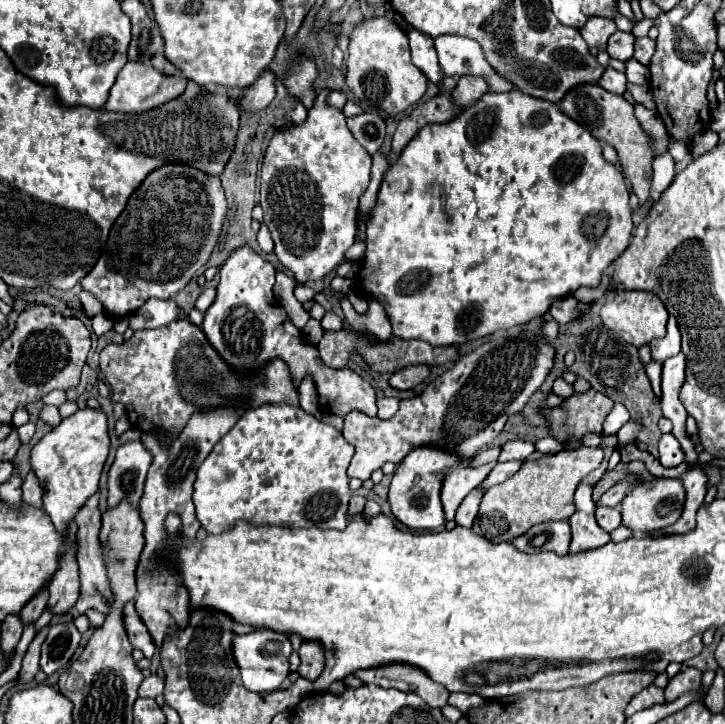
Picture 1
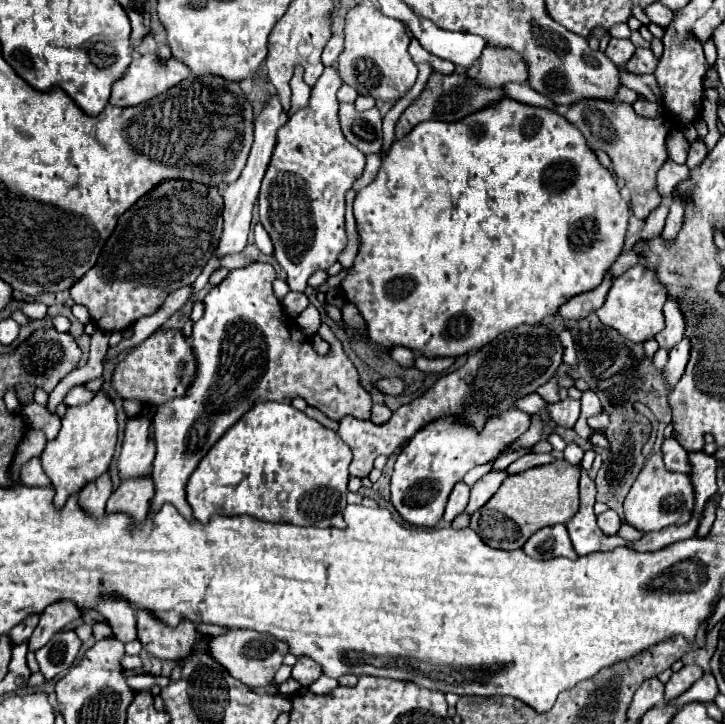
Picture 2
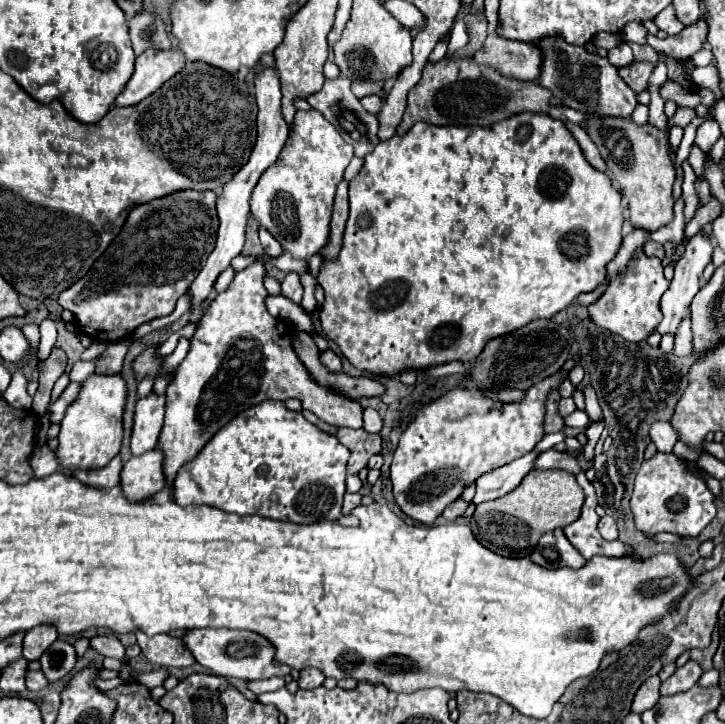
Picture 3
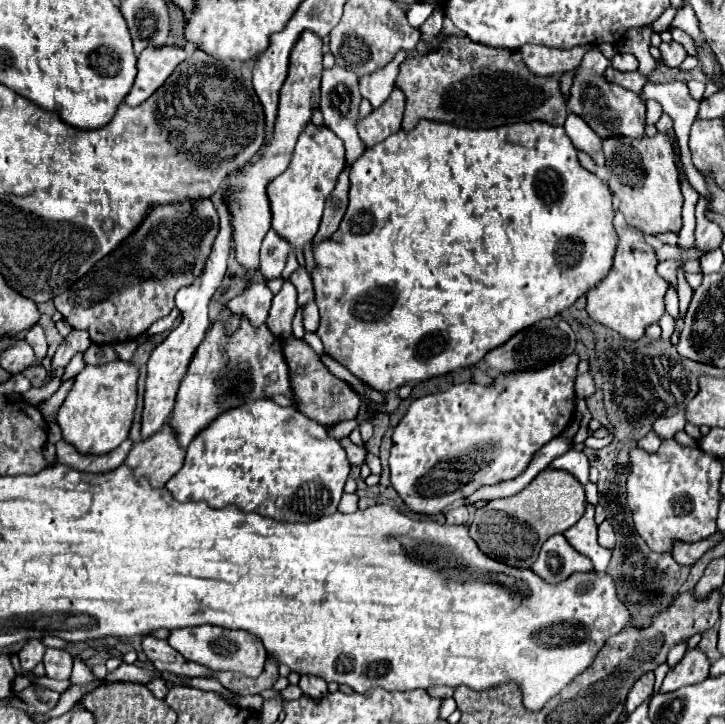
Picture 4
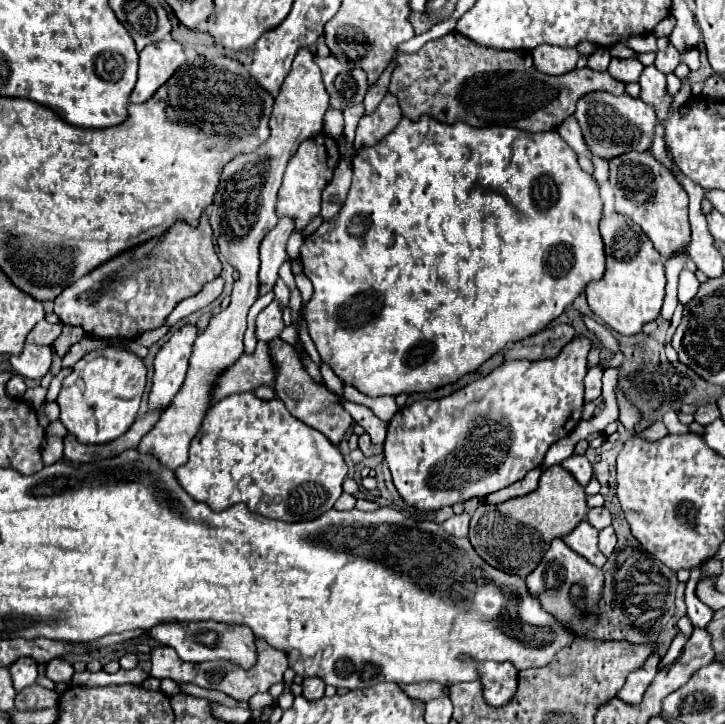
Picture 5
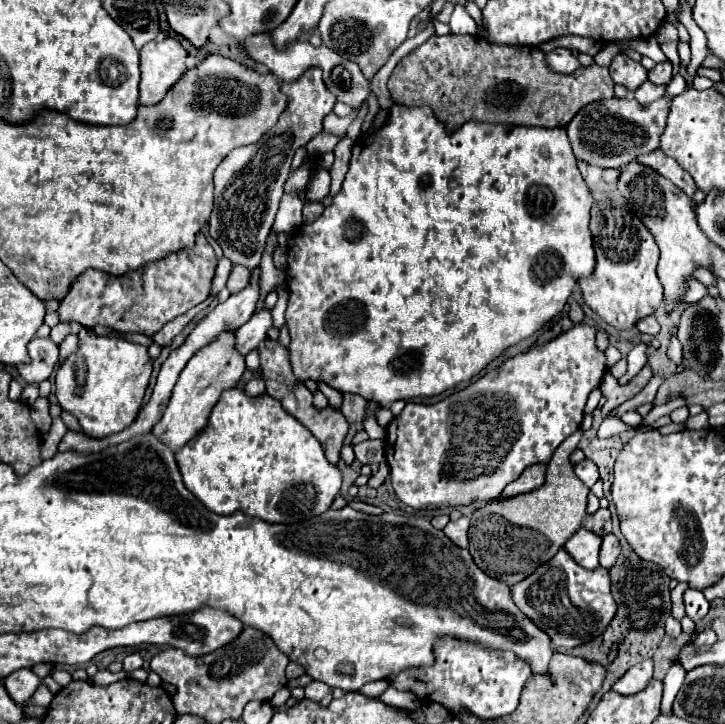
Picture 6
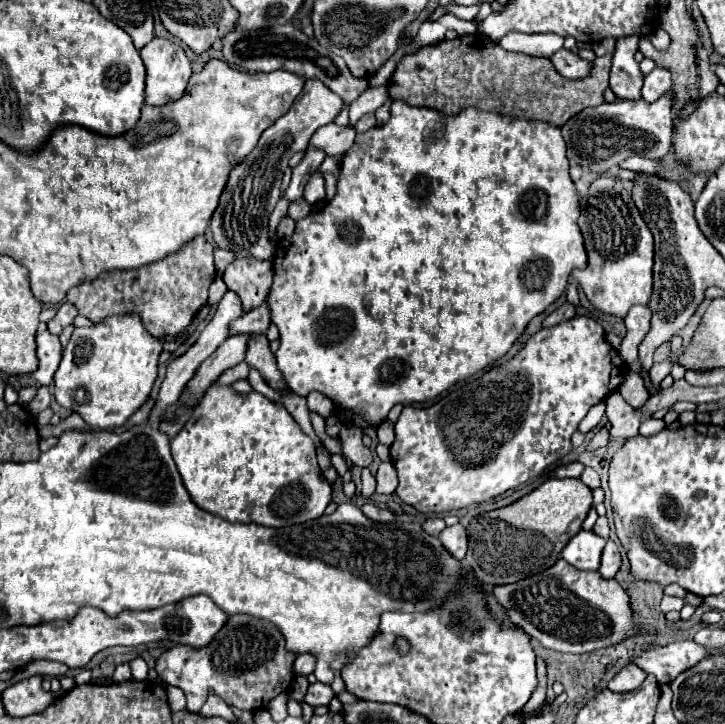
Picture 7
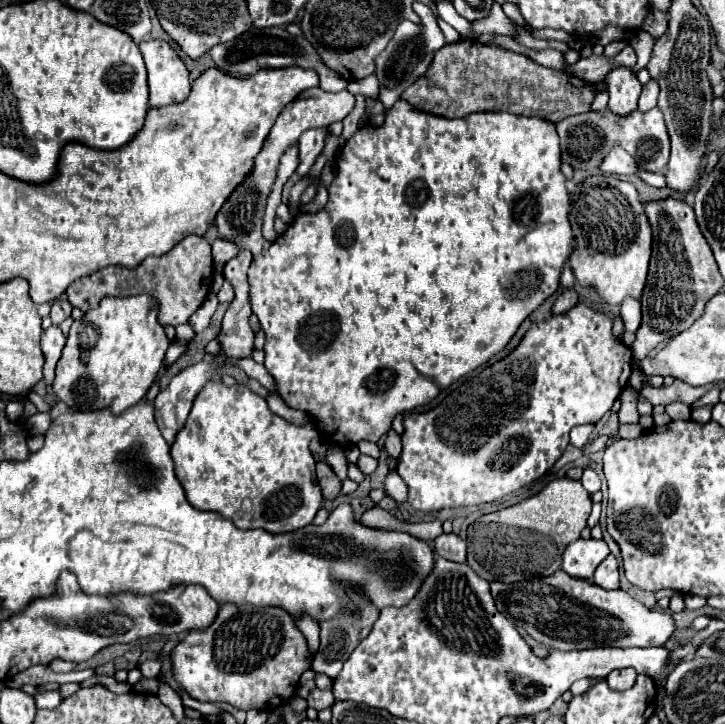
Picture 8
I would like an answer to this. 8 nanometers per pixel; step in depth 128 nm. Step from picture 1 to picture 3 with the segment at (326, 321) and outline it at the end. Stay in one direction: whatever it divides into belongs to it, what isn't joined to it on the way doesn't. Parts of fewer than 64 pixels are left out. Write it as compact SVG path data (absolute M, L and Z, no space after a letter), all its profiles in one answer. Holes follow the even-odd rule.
M254 262L234 276L232 284L204 312L204 320L200 320L200 328L196 328L190 340L188 356L174 370L166 388L166 418L158 440L158 448L166 456L164 474L168 484L174 480L178 468L192 460L226 422L238 412L266 400L268 390L272 400L298 398L304 410L314 412L328 424L354 430L362 428L362 406L316 384L304 364L300 364L290 344L288 332L292 328L270 316L264 306L264 298L268 296L262 284L264 276L262 262ZM332 350L322 352L320 360L322 360L322 364L324 364L328 370L332 370L332 372L340 372L340 370L342 370L342 362L340 362L340 358L338 358Z

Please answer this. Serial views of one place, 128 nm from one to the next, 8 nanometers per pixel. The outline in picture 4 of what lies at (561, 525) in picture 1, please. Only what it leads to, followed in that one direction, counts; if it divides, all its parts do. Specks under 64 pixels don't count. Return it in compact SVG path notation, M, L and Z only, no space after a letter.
M554 534L544 542L538 560L532 564L532 572L548 584L558 584L574 572L594 572L592 562L576 552L562 534Z

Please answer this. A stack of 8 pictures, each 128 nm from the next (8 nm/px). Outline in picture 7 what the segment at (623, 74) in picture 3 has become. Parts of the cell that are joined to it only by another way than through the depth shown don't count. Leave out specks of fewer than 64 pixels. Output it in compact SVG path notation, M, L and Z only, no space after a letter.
M458 36L452 42L442 40L436 46L422 46L416 54L402 58L392 76L394 80L388 82L388 92L392 100L434 108L448 116L460 114L468 106L496 114L512 114L512 108L516 108L516 118L564 126L580 110L604 102L602 94L608 88L610 64L612 54L606 54L594 60L588 78L568 80L556 72L548 58L508 52L484 36L480 40L478 36Z

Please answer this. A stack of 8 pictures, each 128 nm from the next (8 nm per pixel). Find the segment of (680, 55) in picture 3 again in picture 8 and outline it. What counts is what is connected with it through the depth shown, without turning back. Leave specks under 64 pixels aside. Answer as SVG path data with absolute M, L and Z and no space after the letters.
M650 80L644 88L642 88L642 94L640 94L640 100L638 100L638 110L640 112L648 112L652 108L656 108L656 100L658 100L658 84L654 80Z

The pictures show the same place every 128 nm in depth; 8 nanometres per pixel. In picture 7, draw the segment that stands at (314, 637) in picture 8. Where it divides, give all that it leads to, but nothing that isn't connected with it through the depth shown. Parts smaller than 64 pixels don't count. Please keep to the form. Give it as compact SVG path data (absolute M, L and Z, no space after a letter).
M310 652L298 654L298 658L294 662L294 670L298 676L308 676L314 672L314 668L316 668L316 656L314 654L310 654Z

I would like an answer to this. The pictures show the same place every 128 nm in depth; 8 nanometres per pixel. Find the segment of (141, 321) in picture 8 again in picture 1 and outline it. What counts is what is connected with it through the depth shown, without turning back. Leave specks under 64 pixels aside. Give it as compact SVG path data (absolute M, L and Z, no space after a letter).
M96 408L76 410L34 446L32 470L44 488L44 510L58 532L66 532L68 522L76 516L84 500L88 500L92 492L98 492L98 480L108 458L108 450L108 420L106 414Z

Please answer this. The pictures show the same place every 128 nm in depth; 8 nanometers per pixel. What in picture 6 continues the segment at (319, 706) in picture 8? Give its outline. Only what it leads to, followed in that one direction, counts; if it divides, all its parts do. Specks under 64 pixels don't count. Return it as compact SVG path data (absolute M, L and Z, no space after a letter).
M312 680L304 690L306 690L306 698L312 702L320 702L326 694L332 692L330 686L326 686L324 682L316 682L316 680Z

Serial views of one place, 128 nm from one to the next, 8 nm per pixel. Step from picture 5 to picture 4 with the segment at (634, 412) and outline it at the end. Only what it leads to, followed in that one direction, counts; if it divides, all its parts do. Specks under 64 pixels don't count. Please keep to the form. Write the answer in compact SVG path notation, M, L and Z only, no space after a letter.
M650 430L644 438L640 438L640 440L638 440L638 446L640 446L640 448L644 448L646 452L656 452L656 448L660 446L660 442L662 442L662 440L660 440L660 436L658 436L654 430Z

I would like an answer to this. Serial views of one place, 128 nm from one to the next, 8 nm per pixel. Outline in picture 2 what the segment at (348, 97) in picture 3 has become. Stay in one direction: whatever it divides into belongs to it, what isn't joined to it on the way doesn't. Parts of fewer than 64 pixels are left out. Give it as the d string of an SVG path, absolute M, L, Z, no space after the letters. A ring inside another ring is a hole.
M298 72L298 74L294 74L294 78L292 78L292 108L290 108L288 114L294 114L298 108L306 106L308 100L310 100L310 86L306 86L306 84L302 82L302 76L300 76L300 72ZM340 102L338 120L344 138L364 154L378 154L382 148L382 116L378 108L358 112L354 104Z

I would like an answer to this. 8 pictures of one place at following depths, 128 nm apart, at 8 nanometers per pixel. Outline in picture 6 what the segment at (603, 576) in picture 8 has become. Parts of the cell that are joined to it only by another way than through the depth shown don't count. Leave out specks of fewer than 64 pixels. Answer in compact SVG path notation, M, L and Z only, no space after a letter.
M614 534L602 536L602 550L600 550L600 566L602 568L612 568L616 558L620 554L620 544Z

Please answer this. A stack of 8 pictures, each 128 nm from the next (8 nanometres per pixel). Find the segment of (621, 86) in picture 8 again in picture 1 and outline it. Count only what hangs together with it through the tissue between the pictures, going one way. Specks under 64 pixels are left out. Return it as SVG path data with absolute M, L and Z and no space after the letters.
M614 32L608 40L608 54L610 58L616 58L616 60L630 60L632 54L634 54L634 36L628 34L628 32Z

